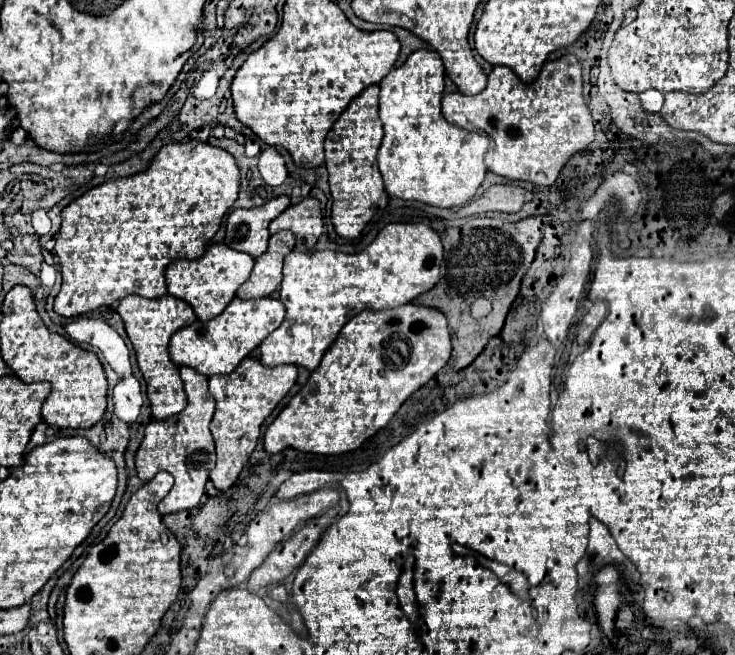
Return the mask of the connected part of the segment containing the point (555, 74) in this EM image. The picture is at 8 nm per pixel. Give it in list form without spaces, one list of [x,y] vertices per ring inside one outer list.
[[[564,55],[556,61],[544,63],[540,75],[532,83],[522,83],[510,67],[498,65],[488,75],[488,85],[482,93],[470,97],[462,93],[448,93],[442,97],[442,115],[448,123],[458,125],[466,131],[484,133],[490,137],[490,146],[485,156],[485,164],[492,173],[506,179],[530,181],[534,185],[550,187],[558,179],[566,161],[576,153],[586,149],[594,141],[594,123],[590,111],[582,97],[582,67],[574,55]]]

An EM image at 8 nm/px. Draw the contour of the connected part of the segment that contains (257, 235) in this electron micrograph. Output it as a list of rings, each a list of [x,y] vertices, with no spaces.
[[[280,195],[262,207],[232,211],[228,215],[224,243],[230,249],[248,253],[252,257],[260,257],[268,249],[270,221],[276,219],[288,205],[290,205],[290,199],[286,195]]]

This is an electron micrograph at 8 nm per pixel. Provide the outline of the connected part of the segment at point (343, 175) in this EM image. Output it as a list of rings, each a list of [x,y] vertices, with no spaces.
[[[378,85],[362,91],[360,97],[352,99],[348,109],[338,117],[338,121],[328,131],[326,149],[326,169],[330,173],[330,193],[332,193],[332,223],[340,237],[356,239],[366,223],[372,219],[376,203],[384,193],[384,183],[376,165],[376,153],[382,141],[382,123],[378,119]]]

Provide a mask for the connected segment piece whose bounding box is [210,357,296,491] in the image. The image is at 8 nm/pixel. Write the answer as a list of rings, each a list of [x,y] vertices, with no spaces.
[[[252,357],[242,359],[242,363],[234,369],[234,373],[210,377],[210,393],[216,399],[216,413],[210,423],[210,431],[214,435],[218,455],[216,467],[210,473],[210,481],[218,491],[226,491],[234,485],[234,481],[238,479],[242,467],[246,465],[258,443],[260,425],[288,395],[294,383],[296,383],[294,365],[278,365],[270,369]]]

